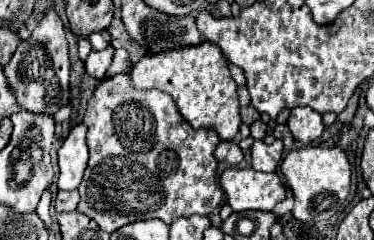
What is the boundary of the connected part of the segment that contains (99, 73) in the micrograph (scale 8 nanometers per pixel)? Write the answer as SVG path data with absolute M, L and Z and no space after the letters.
M108 46L104 50L92 50L84 62L86 72L98 80L102 80L106 76L106 70L112 64L112 56L114 56L114 46Z

